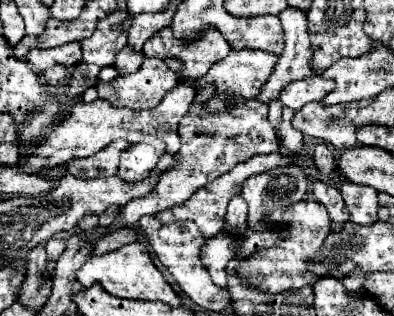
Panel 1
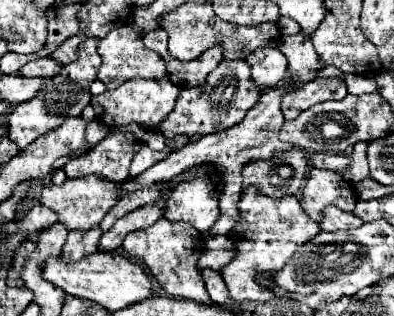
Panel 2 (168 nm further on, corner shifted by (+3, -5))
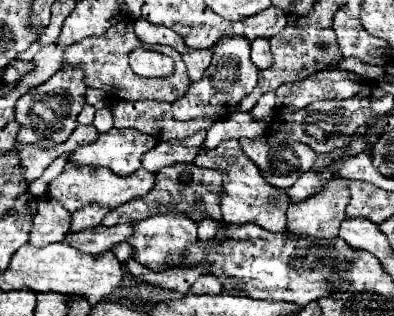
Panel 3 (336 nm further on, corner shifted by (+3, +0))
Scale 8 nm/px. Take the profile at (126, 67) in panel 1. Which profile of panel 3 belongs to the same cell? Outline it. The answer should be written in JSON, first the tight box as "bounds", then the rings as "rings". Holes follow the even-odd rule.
{"bounds":[63,20,191,102],"rings":[[[129,20],[129,22],[122,24],[115,24],[103,36],[91,36],[91,38],[79,40],[77,44],[71,44],[69,48],[65,48],[63,68],[81,68],[83,80],[89,88],[99,88],[107,96],[117,98],[117,100],[151,98],[151,100],[163,100],[163,102],[177,102],[181,96],[185,96],[185,92],[189,90],[189,84],[191,84],[191,80],[187,76],[187,68],[185,68],[179,52],[169,46],[159,46],[159,52],[163,52],[175,60],[175,72],[171,76],[167,76],[167,78],[141,78],[141,76],[137,76],[129,66],[129,52],[133,48],[141,48],[143,44],[135,36],[133,22],[133,20]]]}

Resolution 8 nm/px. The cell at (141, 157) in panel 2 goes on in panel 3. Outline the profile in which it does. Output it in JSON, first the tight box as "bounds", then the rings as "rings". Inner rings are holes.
{"bounds":[143,130,205,172],"rings":[[[205,130],[185,138],[185,140],[177,140],[177,142],[161,142],[157,144],[153,150],[149,150],[143,156],[143,166],[149,172],[159,172],[165,166],[171,164],[179,164],[179,162],[193,162],[193,158],[197,156],[197,152],[201,150],[205,142]]]}

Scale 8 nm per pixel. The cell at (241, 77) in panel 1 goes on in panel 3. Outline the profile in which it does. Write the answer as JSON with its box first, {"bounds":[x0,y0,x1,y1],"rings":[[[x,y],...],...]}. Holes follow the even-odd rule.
{"bounds":[251,38,273,70],"rings":[[[257,38],[251,42],[251,60],[253,64],[257,64],[259,70],[265,70],[273,64],[273,56],[269,50],[269,40],[265,38]]]}

